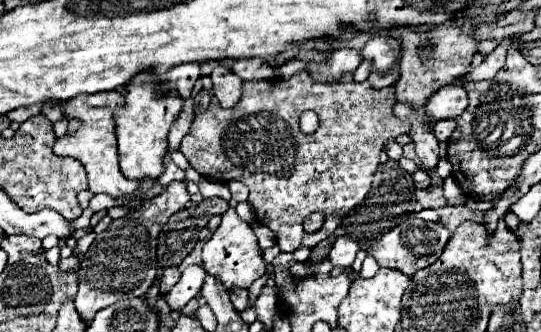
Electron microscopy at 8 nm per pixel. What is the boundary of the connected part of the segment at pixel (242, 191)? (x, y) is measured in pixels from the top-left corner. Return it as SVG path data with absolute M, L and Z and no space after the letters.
M232 179L232 181L228 181L228 187L230 187L230 191L232 191L232 199L236 199L236 201L246 201L248 189L246 189L244 183Z

